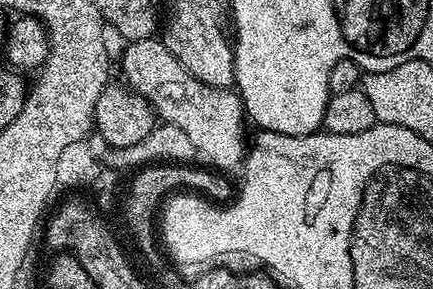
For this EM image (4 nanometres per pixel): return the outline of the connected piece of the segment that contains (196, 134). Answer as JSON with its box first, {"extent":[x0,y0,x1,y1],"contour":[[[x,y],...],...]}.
{"extent":[121,39,248,170],"contour":[[[161,39],[131,40],[125,47],[121,79],[130,91],[137,92],[150,103],[159,121],[180,126],[180,130],[188,134],[195,153],[203,156],[207,165],[218,170],[234,168],[237,164],[239,167],[248,151],[248,117],[237,91],[213,88],[188,74],[188,70],[184,70],[184,66],[180,66],[176,57],[162,45]]]}

